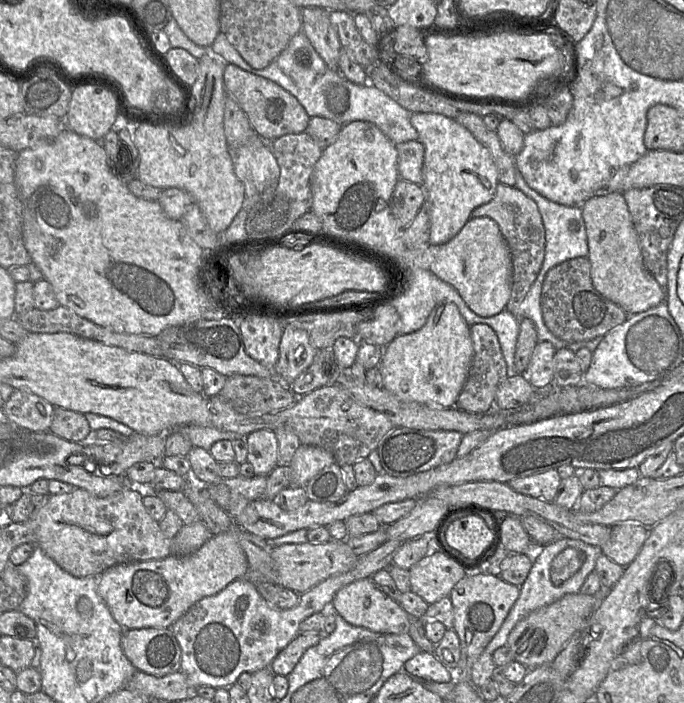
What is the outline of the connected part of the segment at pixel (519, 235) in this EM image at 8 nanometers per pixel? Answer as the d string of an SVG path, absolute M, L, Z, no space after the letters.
M498 183L493 199L475 208L471 217L489 217L499 226L511 251L513 264L511 295L505 309L521 319L520 305L536 280L545 255L545 230L537 205L516 187Z

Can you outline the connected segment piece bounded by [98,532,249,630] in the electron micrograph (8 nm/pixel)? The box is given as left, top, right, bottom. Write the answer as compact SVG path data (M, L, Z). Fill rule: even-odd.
M230 533L213 535L193 554L169 555L160 560L137 561L115 565L104 571L98 580L98 593L113 618L125 630L143 628L169 628L189 608L204 597L217 594L231 582L245 577L249 565L238 540Z

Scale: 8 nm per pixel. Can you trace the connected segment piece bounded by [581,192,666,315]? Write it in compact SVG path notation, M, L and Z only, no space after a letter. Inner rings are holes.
M623 192L596 195L583 203L581 213L586 229L587 258L591 265L594 288L629 315L644 312L664 302L666 290L657 283L644 265L638 235Z

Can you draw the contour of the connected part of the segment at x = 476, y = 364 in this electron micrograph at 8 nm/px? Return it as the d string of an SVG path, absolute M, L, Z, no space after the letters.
M487 324L470 327L474 357L467 381L456 401L455 407L465 412L484 414L495 407L496 389L508 377L508 369L495 331Z

